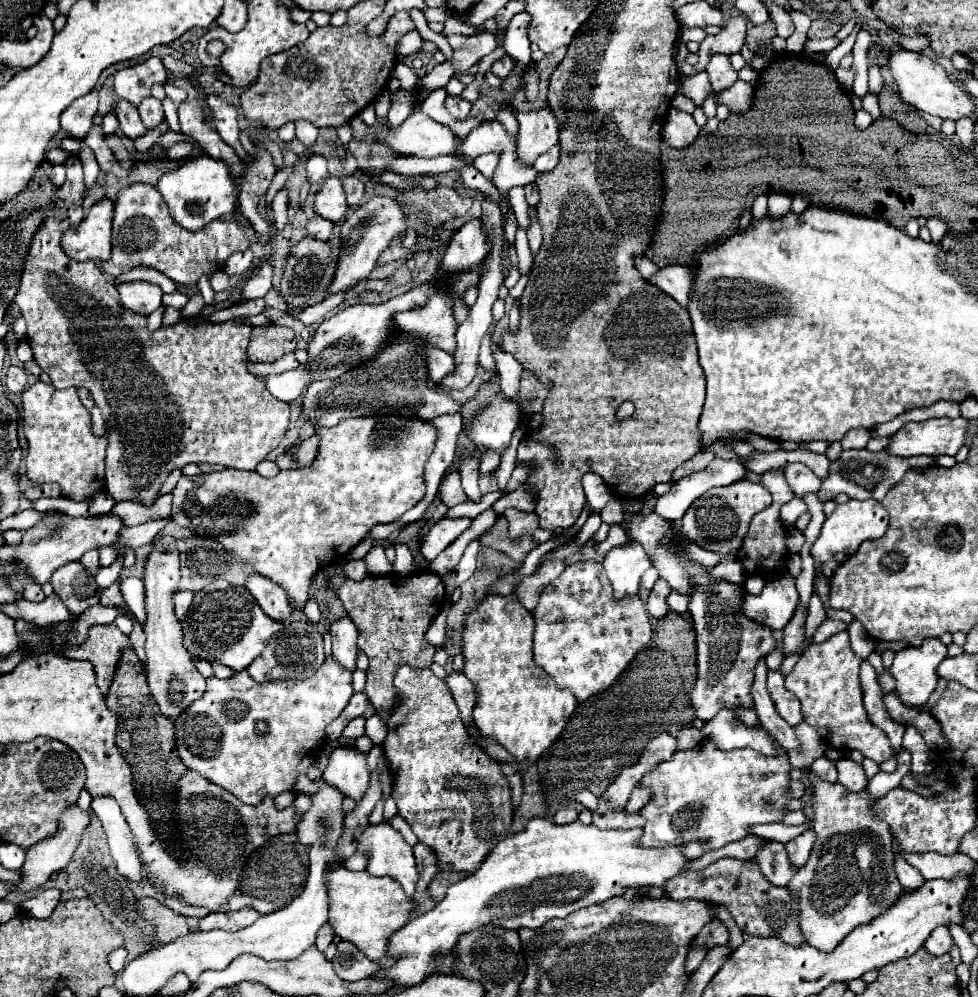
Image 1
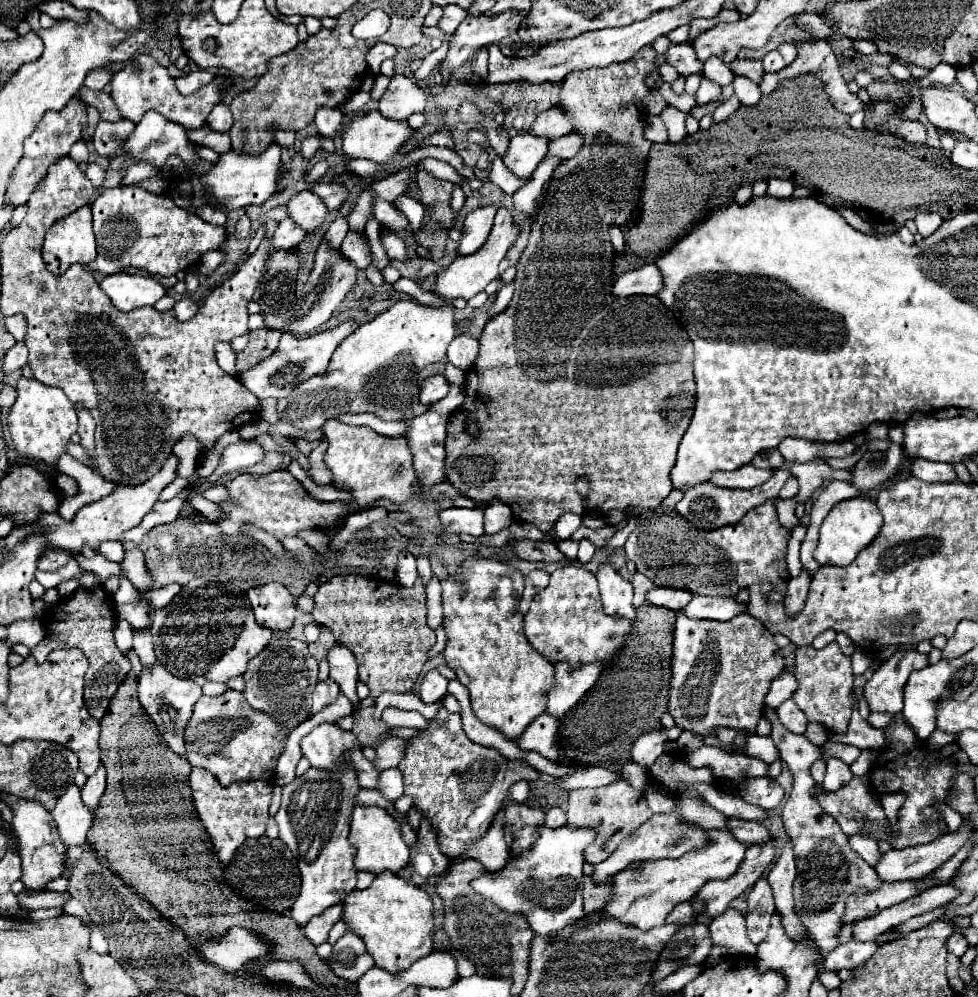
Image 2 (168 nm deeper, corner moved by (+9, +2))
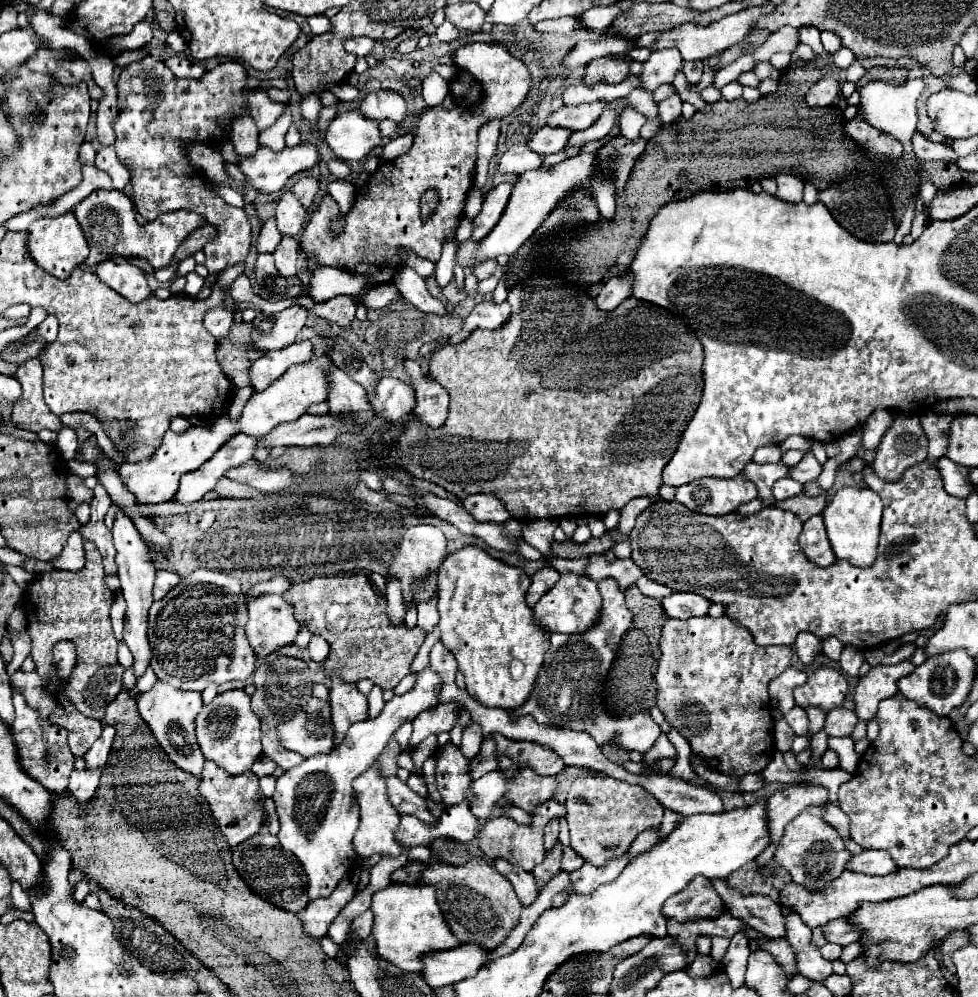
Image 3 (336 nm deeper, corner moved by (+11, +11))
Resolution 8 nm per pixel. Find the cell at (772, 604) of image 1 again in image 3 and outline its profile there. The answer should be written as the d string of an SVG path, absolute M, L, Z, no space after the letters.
M671 593L661 599L661 607L667 617L673 619L689 619L689 617L705 617L709 609L709 601L697 593Z

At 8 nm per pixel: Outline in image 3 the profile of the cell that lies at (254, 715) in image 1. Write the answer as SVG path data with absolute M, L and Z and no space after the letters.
M225 691L217 695L209 705L203 705L197 715L197 741L203 755L215 761L227 773L241 775L263 755L261 753L261 729L259 717L251 711L251 699L245 691Z

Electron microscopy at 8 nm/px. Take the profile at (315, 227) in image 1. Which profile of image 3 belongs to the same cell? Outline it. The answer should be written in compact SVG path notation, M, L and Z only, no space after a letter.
M273 219L265 221L261 227L261 233L257 237L257 253L273 253L281 241L281 235L277 233L277 227L273 225Z

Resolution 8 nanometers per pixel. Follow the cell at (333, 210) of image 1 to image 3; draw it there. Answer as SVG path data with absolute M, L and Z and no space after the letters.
M285 191L283 197L277 203L275 221L277 229L283 237L297 237L305 225L305 209L301 209L301 203L293 197L291 191Z

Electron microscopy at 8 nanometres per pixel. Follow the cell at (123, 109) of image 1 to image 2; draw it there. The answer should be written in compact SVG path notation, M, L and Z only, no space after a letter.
M81 88L79 94L77 94L85 104L89 106L95 106L101 114L103 120L109 120L109 122L117 122L121 120L121 114L113 102L113 98L107 94L107 92L95 92L95 90L87 90L87 88Z

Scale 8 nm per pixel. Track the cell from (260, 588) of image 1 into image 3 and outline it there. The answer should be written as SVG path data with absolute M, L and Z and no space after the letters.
M263 595L251 599L247 621L247 637L255 657L267 657L277 649L295 643L299 623L293 617L293 607L281 595Z

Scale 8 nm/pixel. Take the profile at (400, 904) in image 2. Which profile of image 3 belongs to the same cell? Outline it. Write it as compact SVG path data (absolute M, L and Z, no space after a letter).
M389 885L373 895L371 911L375 913L373 937L377 941L377 953L381 959L405 969L421 971L421 957L431 951L453 949L461 941L451 933L439 905L435 899L435 889L431 885Z

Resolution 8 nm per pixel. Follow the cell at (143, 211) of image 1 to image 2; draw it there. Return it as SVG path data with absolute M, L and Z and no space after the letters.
M141 186L105 188L105 192L93 202L91 208L93 208L93 228L97 238L97 258L95 262L89 262L89 270L99 272L103 276L123 272L125 268L141 268L151 274L173 276L179 270L195 268L199 264L199 258L207 250L217 250L227 238L225 226L213 226L201 220L197 214L189 214L187 210L175 206L175 202L169 196L147 192Z

